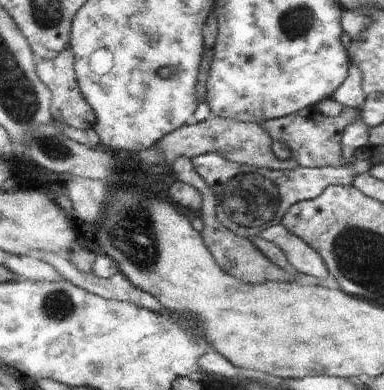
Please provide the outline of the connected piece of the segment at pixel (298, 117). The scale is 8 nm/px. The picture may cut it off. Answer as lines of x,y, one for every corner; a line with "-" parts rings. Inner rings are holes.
343,107
342,112
336,117
323,116
315,108
296,112
283,118
262,121
262,128
268,130
273,141
278,140
286,144
291,151
291,158
294,158
300,167
332,167
342,166
346,160
341,152
341,139
346,126
352,124
361,116
358,108

